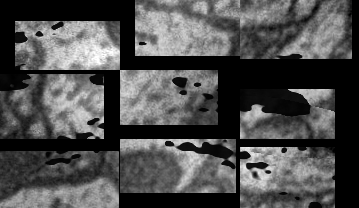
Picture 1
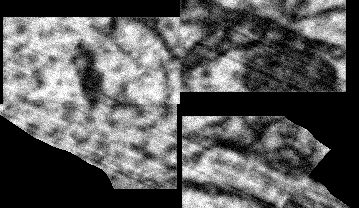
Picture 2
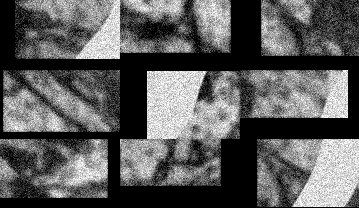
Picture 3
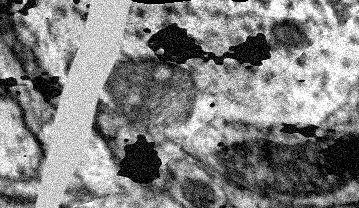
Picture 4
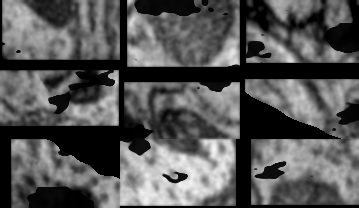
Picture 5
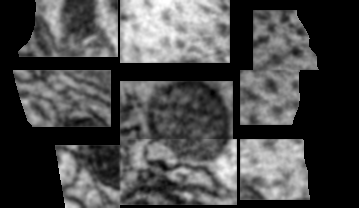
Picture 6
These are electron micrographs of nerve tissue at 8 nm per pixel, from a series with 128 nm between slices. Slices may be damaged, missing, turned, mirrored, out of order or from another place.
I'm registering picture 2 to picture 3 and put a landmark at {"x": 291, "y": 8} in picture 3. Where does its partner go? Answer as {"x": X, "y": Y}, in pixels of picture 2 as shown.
{"x": 234, "y": 62}

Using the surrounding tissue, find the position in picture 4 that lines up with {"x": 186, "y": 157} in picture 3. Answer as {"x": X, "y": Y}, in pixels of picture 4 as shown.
{"x": 356, "y": 104}

